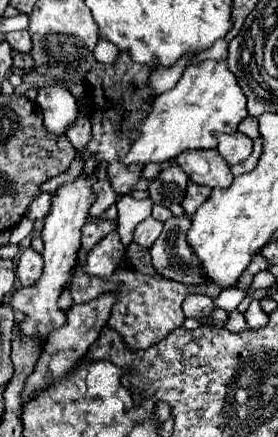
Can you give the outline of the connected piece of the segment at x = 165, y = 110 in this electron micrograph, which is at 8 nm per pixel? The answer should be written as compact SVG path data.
M202 61L196 67L186 67L180 81L176 83L174 89L158 95L152 101L152 109L146 115L146 119L136 127L138 137L132 141L130 151L122 157L124 165L138 165L138 167L146 167L148 163L166 163L166 161L174 161L174 157L178 157L182 151L186 149L214 149L216 147L216 133L234 133L238 129L238 125L246 119L248 111L246 111L246 97L242 93L242 89L236 85L236 77L228 71L226 61Z

